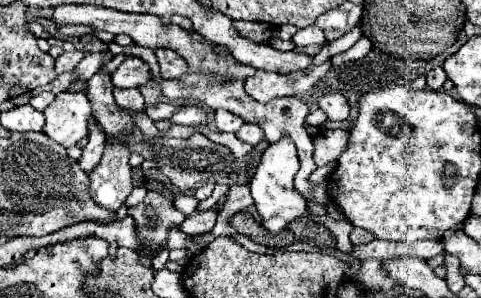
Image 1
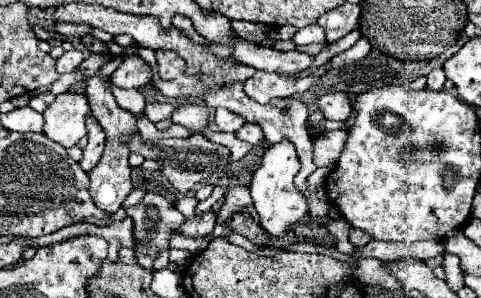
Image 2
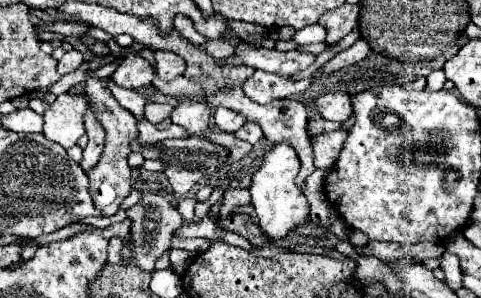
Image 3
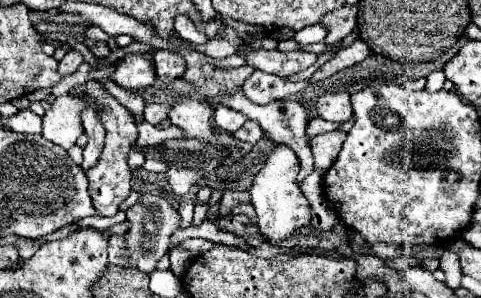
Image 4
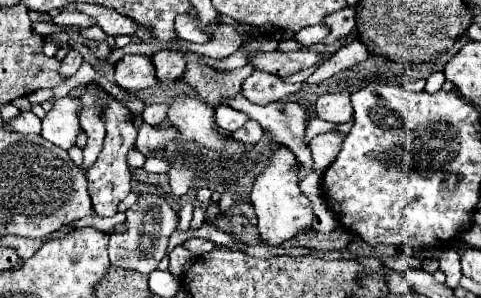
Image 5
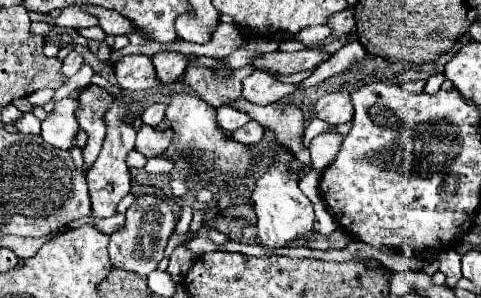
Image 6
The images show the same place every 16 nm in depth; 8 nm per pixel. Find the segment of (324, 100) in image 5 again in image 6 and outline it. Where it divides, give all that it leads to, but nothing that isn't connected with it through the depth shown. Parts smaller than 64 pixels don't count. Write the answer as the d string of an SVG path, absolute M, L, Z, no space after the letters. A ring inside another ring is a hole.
M332 92L316 102L316 116L328 124L344 124L354 116L352 100L348 92Z

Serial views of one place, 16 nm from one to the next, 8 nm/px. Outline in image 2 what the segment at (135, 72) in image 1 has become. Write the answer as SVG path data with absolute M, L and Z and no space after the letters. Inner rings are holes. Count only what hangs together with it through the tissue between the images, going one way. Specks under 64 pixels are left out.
M126 54L122 64L118 66L118 70L110 76L110 80L120 88L140 90L140 88L144 88L144 84L154 80L154 74L146 60L142 60L136 54Z

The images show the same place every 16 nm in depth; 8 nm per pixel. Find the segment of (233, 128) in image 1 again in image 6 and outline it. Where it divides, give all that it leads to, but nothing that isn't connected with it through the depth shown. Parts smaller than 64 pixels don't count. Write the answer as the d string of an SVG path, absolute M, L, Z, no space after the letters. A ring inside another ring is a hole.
M224 106L224 108L218 108L218 124L220 128L224 128L226 132L234 132L238 128L242 128L246 122L250 122L250 116L236 110L236 108L230 108L230 106Z

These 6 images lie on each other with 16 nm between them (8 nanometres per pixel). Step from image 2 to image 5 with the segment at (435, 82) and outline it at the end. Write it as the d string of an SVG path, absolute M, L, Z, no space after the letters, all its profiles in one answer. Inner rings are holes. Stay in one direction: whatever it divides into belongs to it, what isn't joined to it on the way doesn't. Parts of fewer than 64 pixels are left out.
M434 72L434 74L430 74L430 78L428 78L428 82L426 82L426 92L430 92L430 94L434 94L434 92L438 92L440 88L442 88L442 84L444 84L444 74L442 72Z

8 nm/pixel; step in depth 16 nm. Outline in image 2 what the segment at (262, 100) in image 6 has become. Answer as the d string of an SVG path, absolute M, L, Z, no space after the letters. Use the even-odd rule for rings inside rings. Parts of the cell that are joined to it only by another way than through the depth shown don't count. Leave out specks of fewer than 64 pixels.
M324 66L316 68L306 78L298 78L298 76L276 76L276 74L264 72L264 70L256 70L256 74L244 82L244 92L252 100L256 100L260 104L268 104L272 98L290 98L294 94L306 92L312 84L318 82L318 78L322 74L324 74Z

